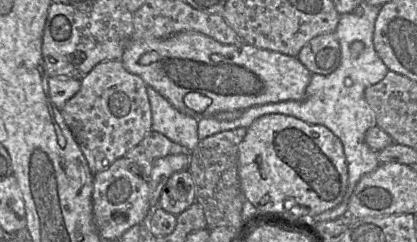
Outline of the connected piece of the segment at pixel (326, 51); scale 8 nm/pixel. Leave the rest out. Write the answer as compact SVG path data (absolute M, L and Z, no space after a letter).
M336 32L314 37L301 48L297 58L312 74L331 74L341 62L341 49Z

